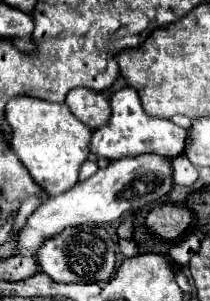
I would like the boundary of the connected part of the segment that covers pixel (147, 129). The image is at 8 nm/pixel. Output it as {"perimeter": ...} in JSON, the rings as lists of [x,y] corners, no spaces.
{"perimeter":[[[124,87],[116,91],[110,99],[110,105],[112,105],[112,119],[108,125],[92,131],[90,155],[112,161],[112,159],[122,159],[122,157],[134,157],[148,151],[178,155],[184,149],[186,131],[174,125],[170,119],[158,119],[158,117],[146,115],[140,105],[140,97],[132,87]]]}

